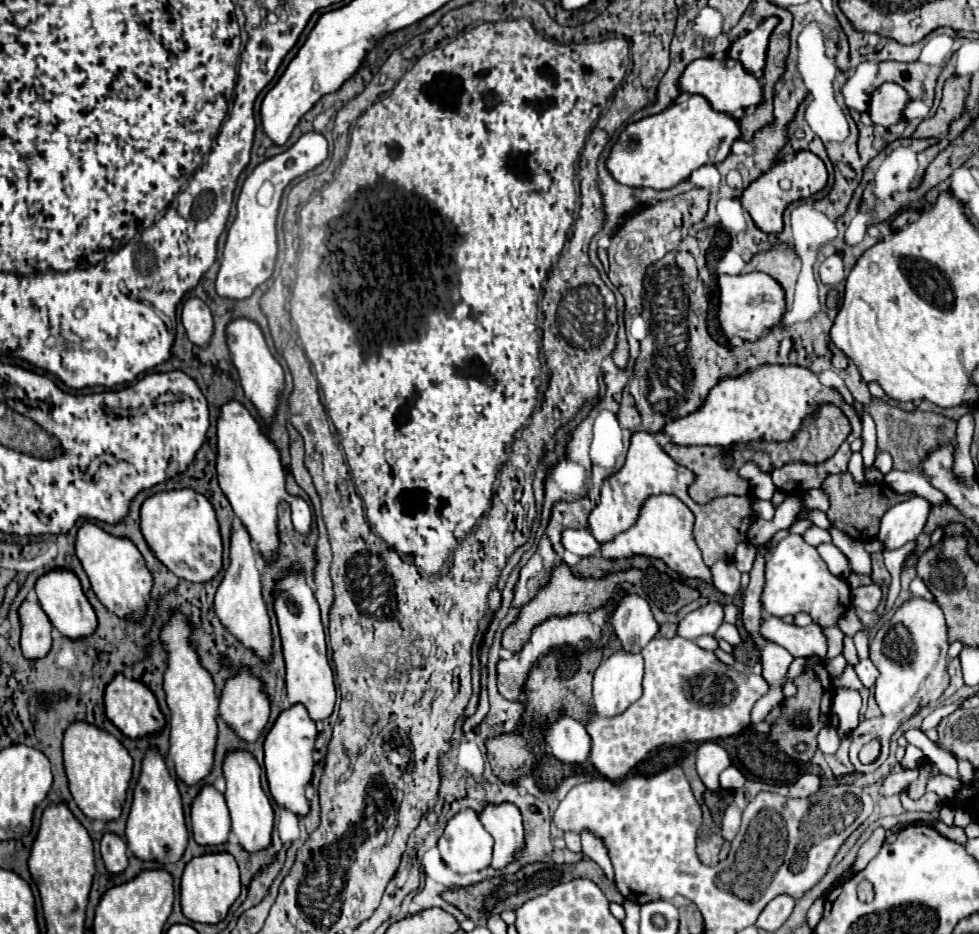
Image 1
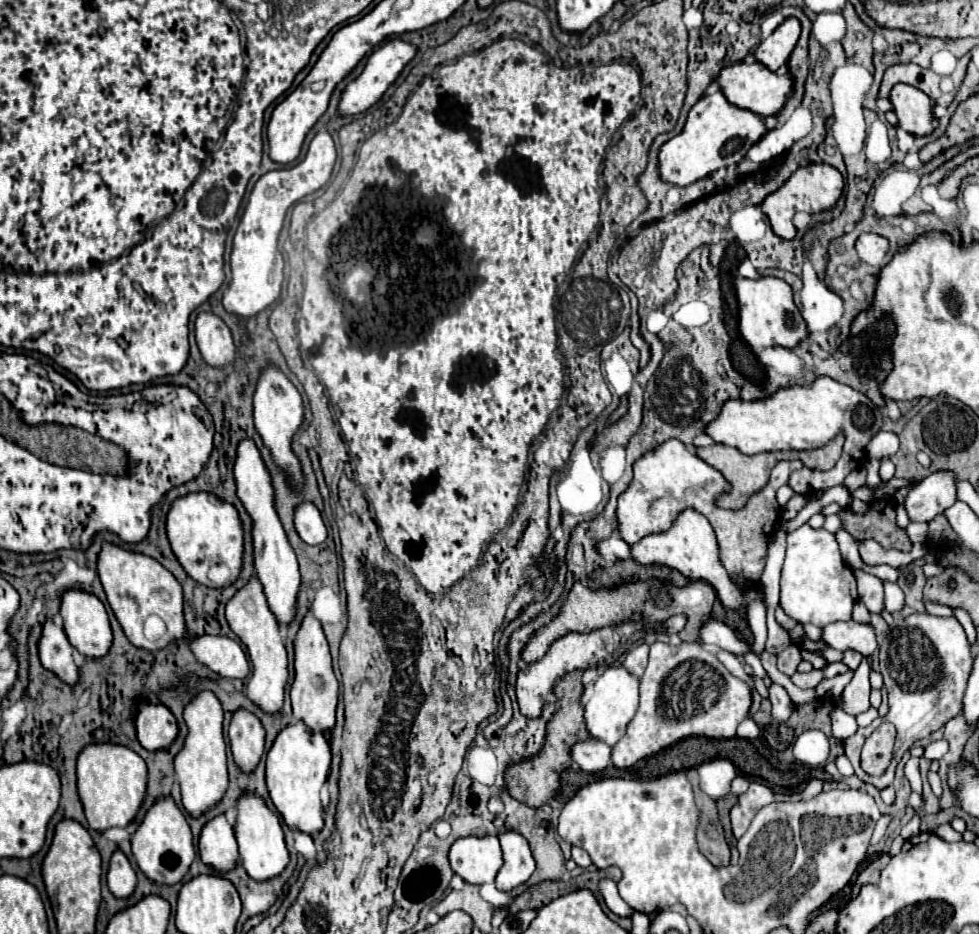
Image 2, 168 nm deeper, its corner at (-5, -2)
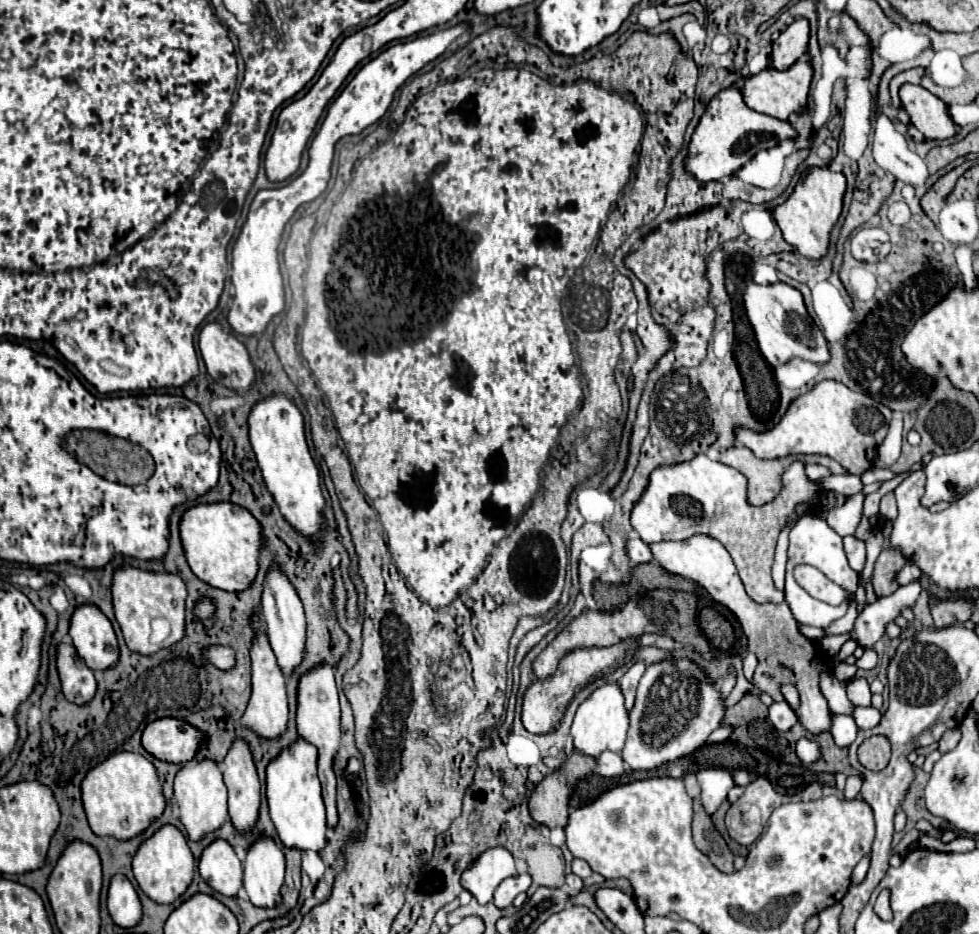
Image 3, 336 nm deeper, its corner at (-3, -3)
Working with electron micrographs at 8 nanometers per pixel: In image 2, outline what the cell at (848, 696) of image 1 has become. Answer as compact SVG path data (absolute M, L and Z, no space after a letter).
M863 658L863 662L859 664L859 668L855 670L851 682L845 686L843 694L841 694L841 710L847 712L847 714L861 714L861 712L867 712L869 710L869 692L871 692L871 686L869 686L869 660Z

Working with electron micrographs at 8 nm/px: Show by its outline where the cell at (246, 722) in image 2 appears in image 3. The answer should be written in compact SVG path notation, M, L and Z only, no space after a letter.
M237 739L229 749L221 769L229 791L227 801L231 823L239 833L247 833L255 827L261 805L261 787L247 743Z

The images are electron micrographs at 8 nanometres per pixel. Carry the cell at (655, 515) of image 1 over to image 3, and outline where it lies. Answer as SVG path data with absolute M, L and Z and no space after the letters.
M695 535L685 541L663 541L663 543L653 543L651 545L653 557L665 567L669 573L681 575L685 579L695 581L697 585L705 587L707 593L727 609L735 613L739 619L743 633L747 635L749 641L749 651L757 655L759 663L753 675L753 685L761 691L773 697L773 701L783 701L781 685L791 683L797 687L801 703L795 709L795 715L799 723L811 733L811 735L821 735L831 729L831 709L827 705L827 699L823 697L819 689L819 677L823 671L831 673L833 671L833 659L811 639L801 635L799 623L795 621L791 609L787 603L765 603L759 605L755 603L741 579L739 573L733 565L733 559L729 551L717 541L707 535Z

